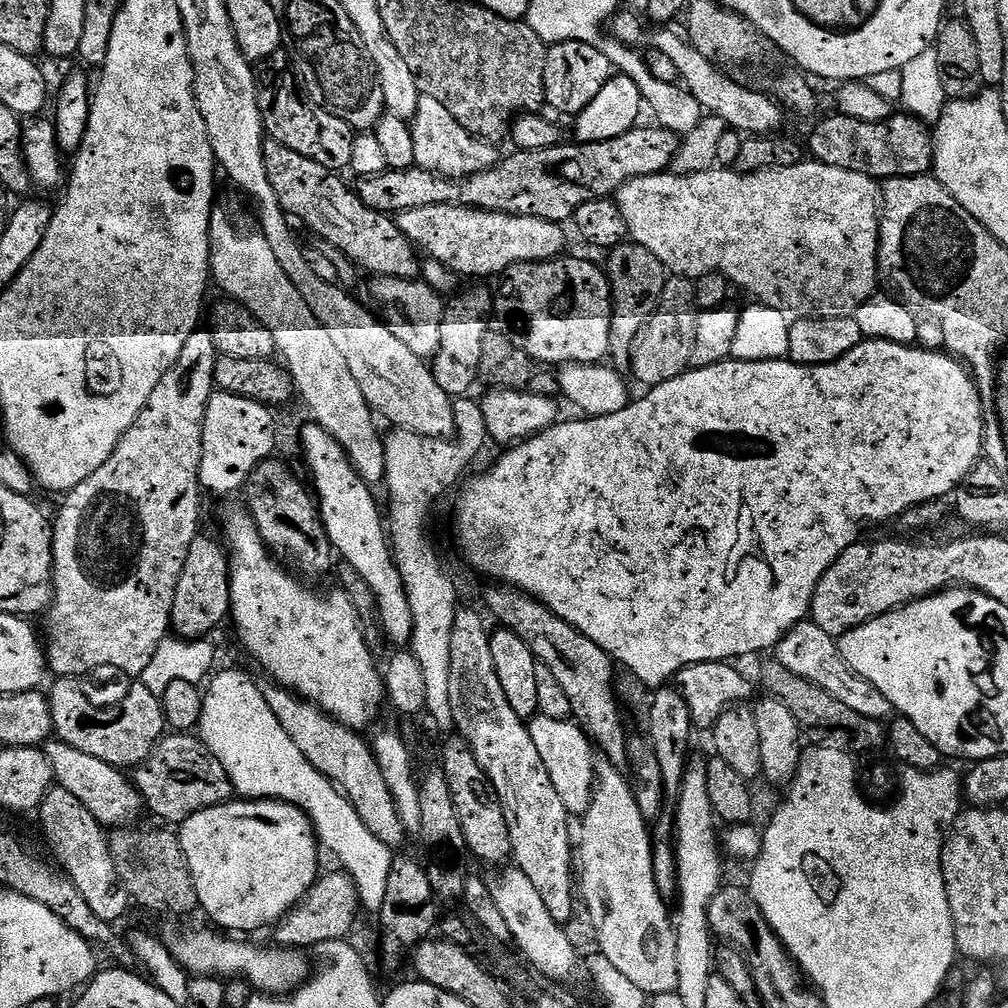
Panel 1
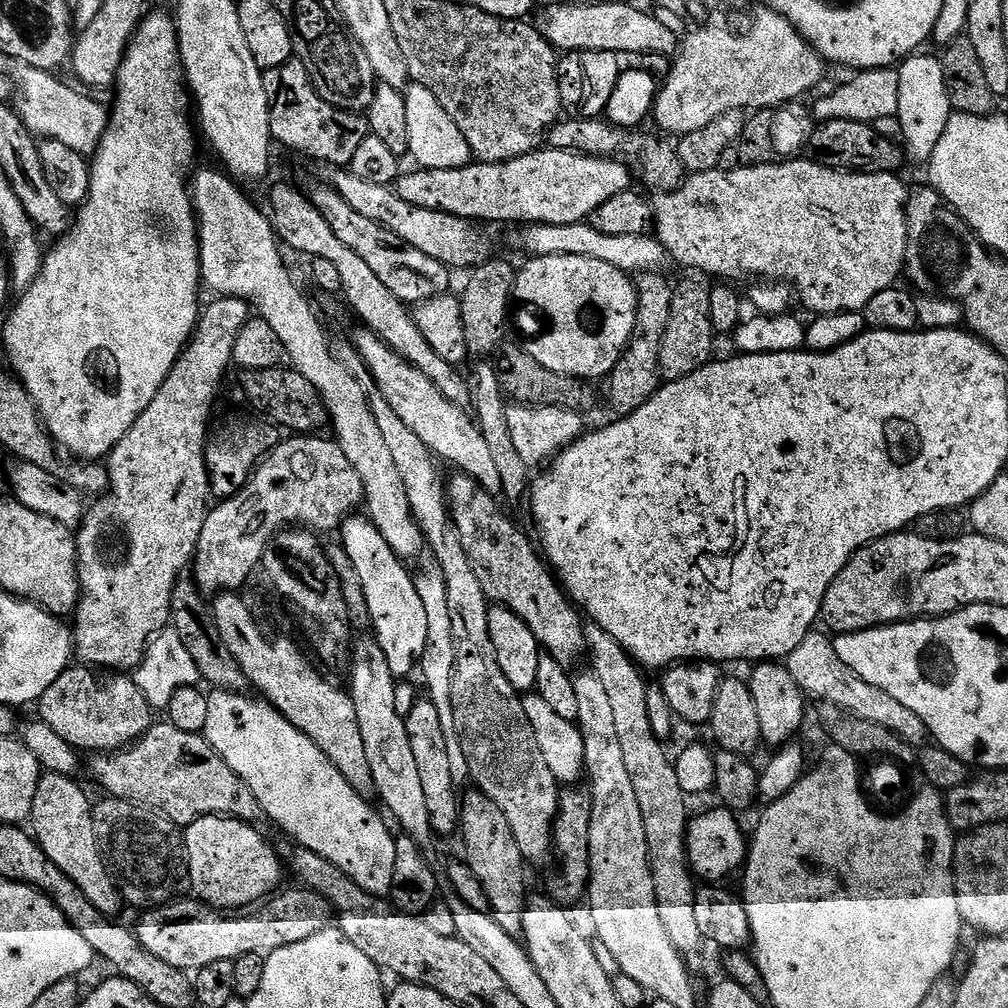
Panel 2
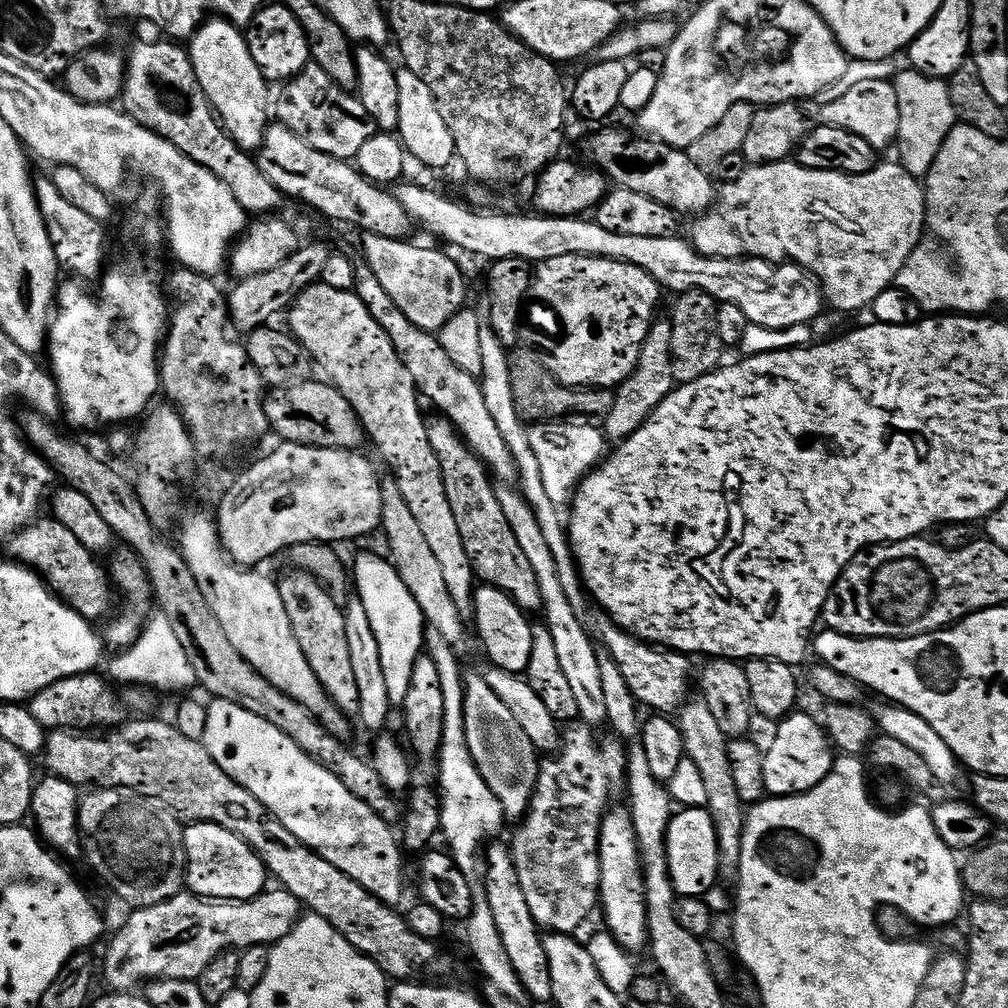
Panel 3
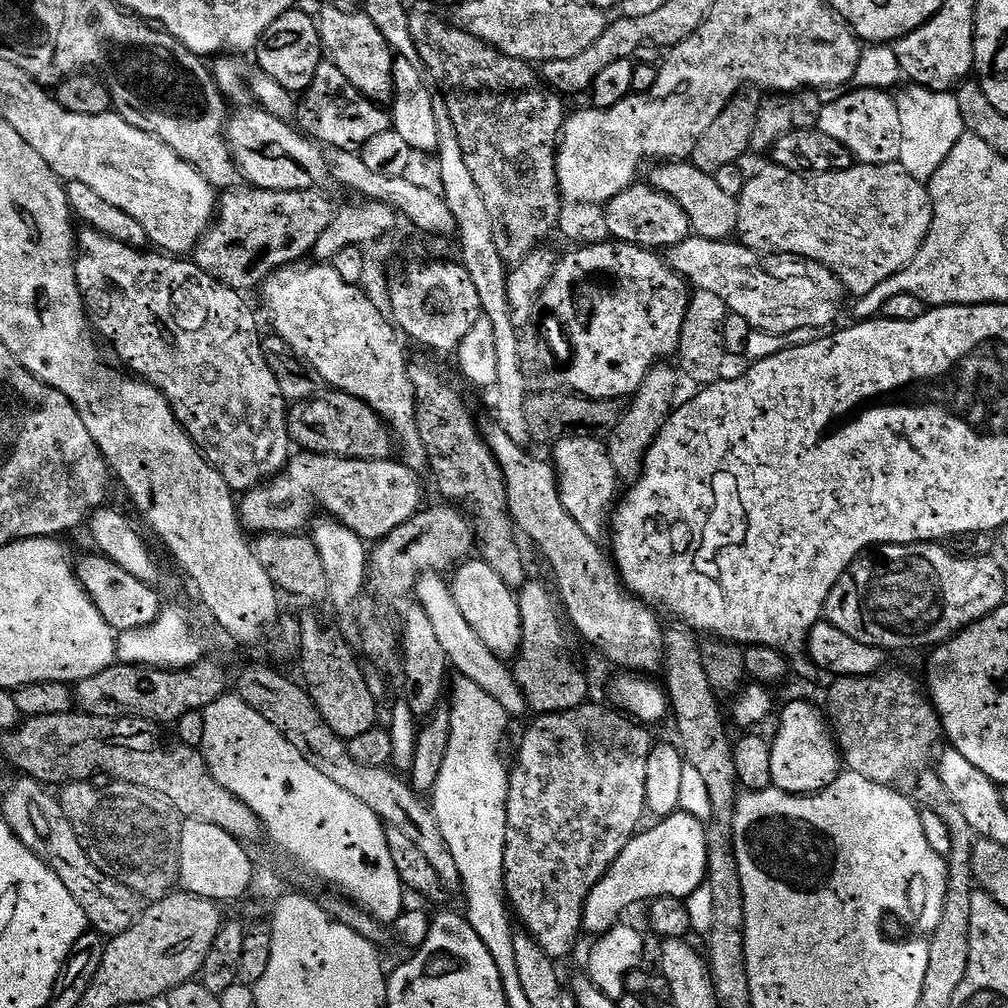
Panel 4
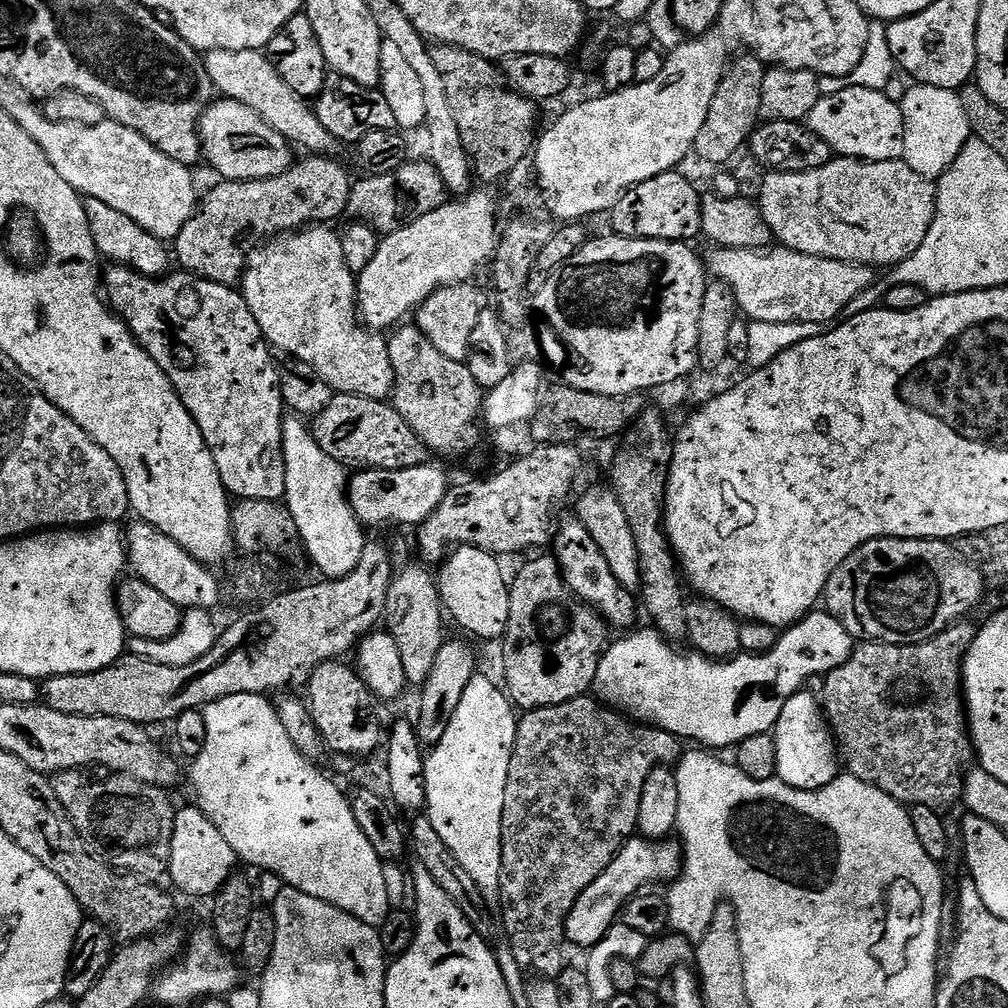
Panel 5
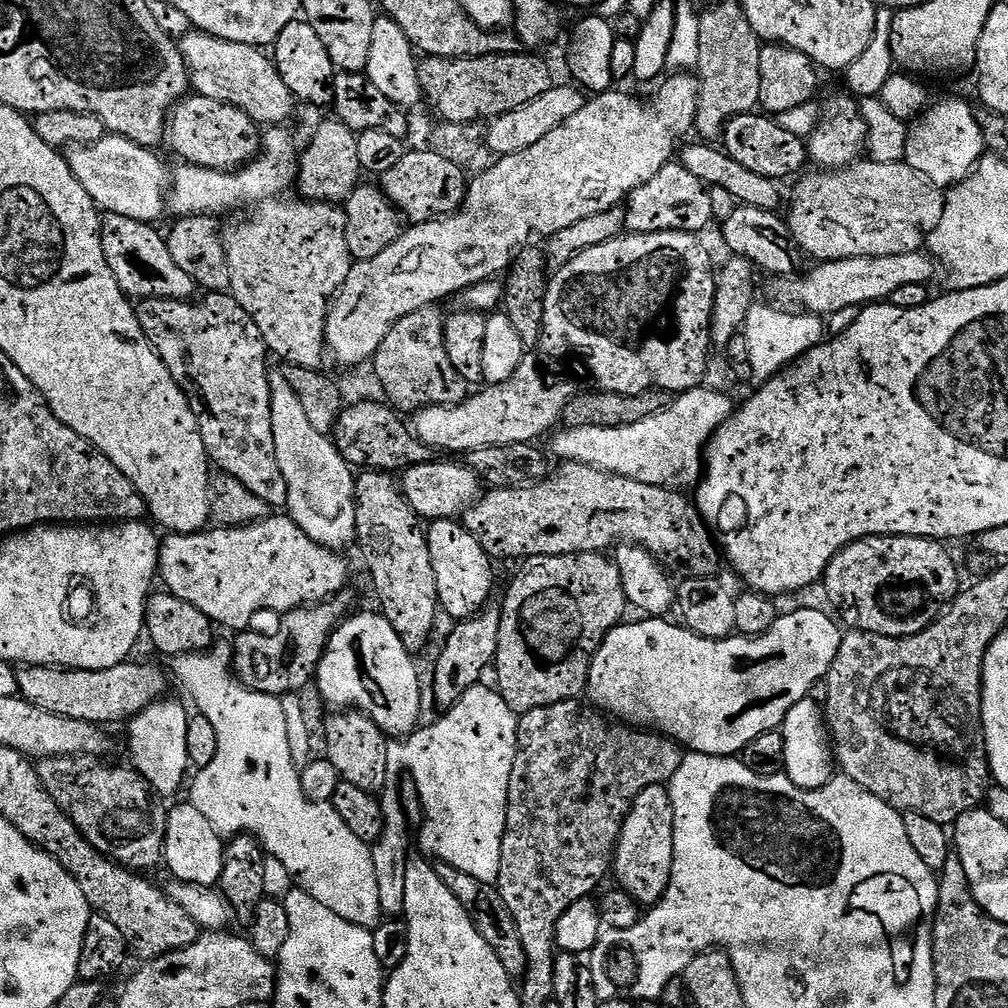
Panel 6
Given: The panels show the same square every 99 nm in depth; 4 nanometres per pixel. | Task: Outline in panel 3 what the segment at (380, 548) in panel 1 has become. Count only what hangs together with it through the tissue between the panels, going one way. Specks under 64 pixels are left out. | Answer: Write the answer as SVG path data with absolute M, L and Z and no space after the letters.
M364 552L352 564L352 582L357 590L356 598L362 602L370 620L372 632L378 642L380 663L391 707L403 707L414 662L423 653L426 644L426 621L418 602L407 589L391 561L372 553Z

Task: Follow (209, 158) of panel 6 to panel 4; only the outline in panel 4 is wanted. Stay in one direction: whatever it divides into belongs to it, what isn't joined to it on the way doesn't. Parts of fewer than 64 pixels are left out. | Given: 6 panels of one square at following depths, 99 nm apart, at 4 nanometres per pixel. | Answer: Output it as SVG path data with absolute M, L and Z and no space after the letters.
M259 106L248 107L241 107L227 117L224 140L228 143L236 169L251 187L301 192L323 185L323 180L329 179L325 155L320 154L321 149L305 133L297 130L289 121L274 118L274 114L265 112Z

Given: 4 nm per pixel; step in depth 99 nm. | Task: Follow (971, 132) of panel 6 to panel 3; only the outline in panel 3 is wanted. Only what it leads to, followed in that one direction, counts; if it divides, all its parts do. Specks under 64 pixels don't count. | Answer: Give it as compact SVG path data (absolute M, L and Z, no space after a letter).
M912 68L899 71L893 85L898 96L901 118L898 137L899 163L910 173L927 174L934 166L934 158L948 137L949 130L958 123L956 111L950 102L948 85L943 79L923 76Z

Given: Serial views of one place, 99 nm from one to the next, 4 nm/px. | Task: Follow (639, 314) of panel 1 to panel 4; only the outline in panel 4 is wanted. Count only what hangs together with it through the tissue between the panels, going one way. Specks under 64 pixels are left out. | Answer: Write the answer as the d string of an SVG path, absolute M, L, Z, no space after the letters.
M658 363L648 371L646 378L642 378L642 384L638 386L638 390L630 398L629 404L632 405L629 408L627 405L621 411L618 422L607 433L606 443L610 462L621 481L631 481L643 469L644 459L650 450L650 446L656 441L662 426L674 411L672 399L676 396L676 376L678 377L678 372L673 365L672 369L668 364L671 363Z

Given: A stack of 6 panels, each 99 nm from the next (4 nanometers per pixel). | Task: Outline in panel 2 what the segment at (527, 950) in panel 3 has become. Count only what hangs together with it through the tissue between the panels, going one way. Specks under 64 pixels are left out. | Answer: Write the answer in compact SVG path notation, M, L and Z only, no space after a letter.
M479 790L463 793L460 805L459 839L464 839L463 863L474 870L474 878L482 882L482 890L488 899L491 915L495 916L498 926L506 930L506 934L519 937L522 933L522 918L526 907L524 900L524 855L514 842L514 834L510 834L510 822L506 822L506 814L498 810L491 798Z

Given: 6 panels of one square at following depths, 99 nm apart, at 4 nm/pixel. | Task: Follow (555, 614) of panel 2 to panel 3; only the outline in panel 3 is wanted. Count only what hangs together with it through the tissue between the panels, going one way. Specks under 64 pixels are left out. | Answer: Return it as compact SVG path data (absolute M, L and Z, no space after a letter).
M436 414L433 417L428 420L430 446L434 446L434 454L438 454L438 466L442 466L442 482L446 482L446 498L450 498L450 510L454 510L458 530L462 533L462 546L466 546L466 554L470 554L470 562L476 572L477 581L481 585L505 592L526 614L539 613L544 603L542 590L538 590L538 578L534 578L534 569L526 559L522 546L518 546L518 538L514 538L514 530L510 530L510 522L506 522L506 514L502 514L502 505L498 503L496 493L497 485L489 469L484 461L465 444L460 432L448 421L447 416Z

